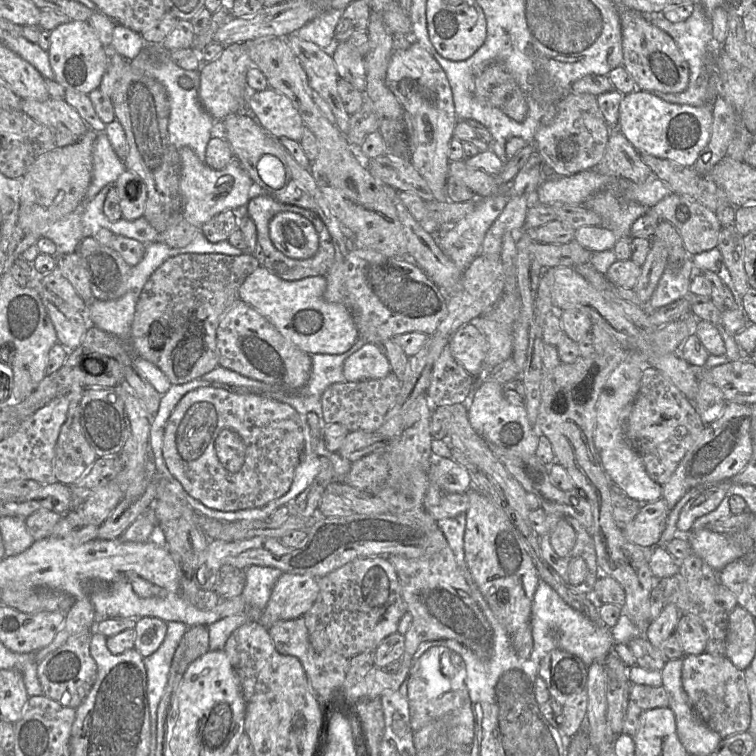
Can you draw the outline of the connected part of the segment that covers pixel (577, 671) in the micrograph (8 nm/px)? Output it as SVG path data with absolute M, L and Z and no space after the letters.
M556 648L540 661L538 676L545 681L550 698L563 706L585 689L587 669L580 658Z

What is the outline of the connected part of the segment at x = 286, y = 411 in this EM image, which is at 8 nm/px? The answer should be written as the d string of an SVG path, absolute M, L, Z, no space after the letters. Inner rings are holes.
M201 387L185 394L165 426L162 455L171 475L184 491L209 508L236 511L265 506L288 492L304 449L300 414L289 404L256 394Z

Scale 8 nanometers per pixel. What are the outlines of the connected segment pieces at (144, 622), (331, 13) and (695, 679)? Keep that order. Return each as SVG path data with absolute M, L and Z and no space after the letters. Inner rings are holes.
M141 617L137 619L134 630L135 642L133 648L145 658L153 654L163 642L167 624L156 617Z
M343 9L327 10L301 27L295 32L295 35L303 40L315 43L332 55L337 44L335 29L342 14Z
M706 651L699 655L684 655L682 659L682 685L700 720L723 739L748 731L751 721L751 708L744 670L735 667L727 657L714 656Z

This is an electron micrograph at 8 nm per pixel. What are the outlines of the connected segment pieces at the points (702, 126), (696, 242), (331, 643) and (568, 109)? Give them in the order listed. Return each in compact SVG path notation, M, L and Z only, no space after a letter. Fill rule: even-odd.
M636 89L624 94L620 102L617 128L641 154L693 168L709 142L712 121L710 105L673 104L649 91Z
M670 193L646 214L672 224L679 233L688 255L709 251L718 244L721 225L715 212L694 199Z
M373 556L351 561L344 566L330 572L329 574L319 578L318 585L319 594L317 596L317 599L315 600L309 611L303 616L309 634L309 641L317 651L334 651L347 659L350 659L353 656L365 651L374 651L383 639L385 639L390 634L397 632L399 622L403 615L407 612L406 604L401 593L399 578L394 566L385 556Z
M567 92L557 102L557 112L552 122L539 125L535 135L535 151L543 165L550 168L554 175L572 175L596 167L604 155L610 132L596 95Z

